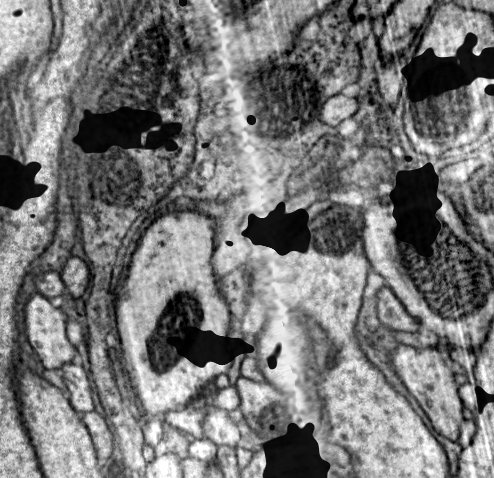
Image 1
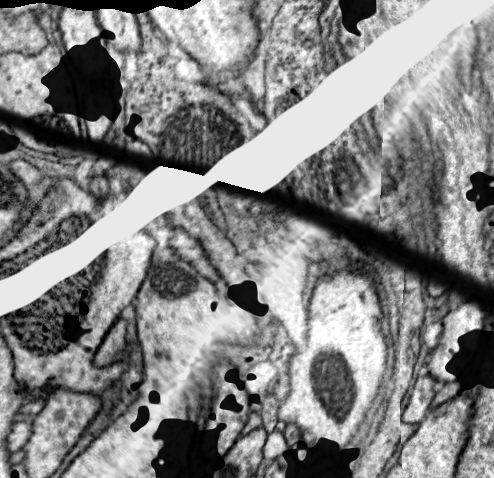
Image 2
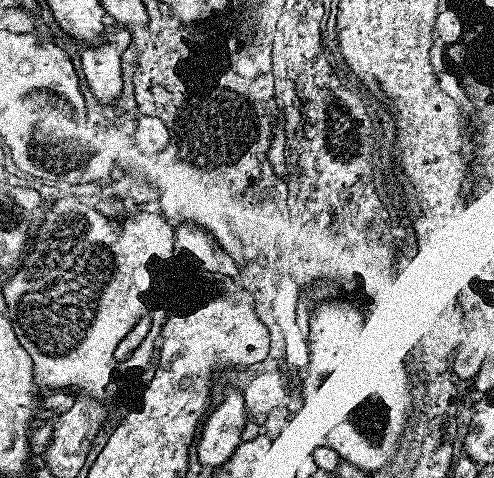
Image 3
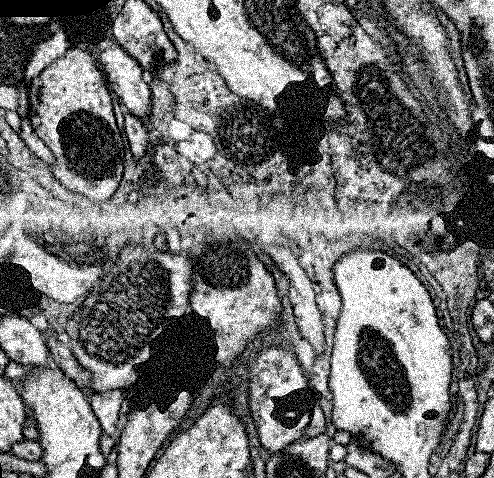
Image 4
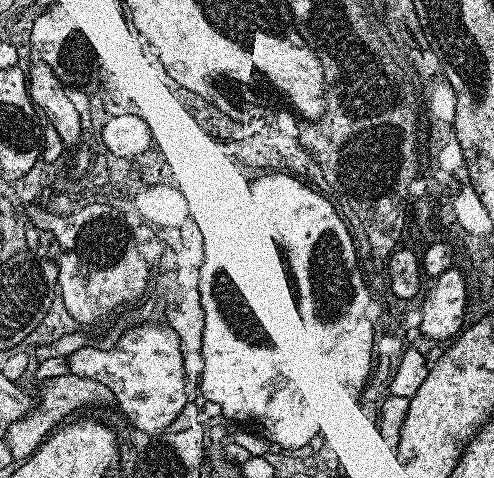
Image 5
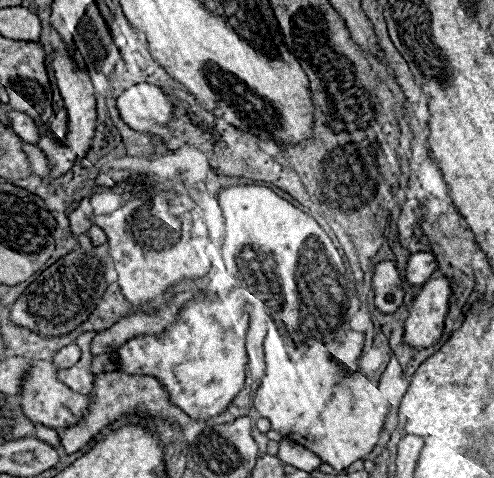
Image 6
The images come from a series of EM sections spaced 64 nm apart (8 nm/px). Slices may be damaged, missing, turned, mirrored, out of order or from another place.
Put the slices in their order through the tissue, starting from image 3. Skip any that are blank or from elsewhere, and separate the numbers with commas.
3, 2, 1, 4, 5, 6

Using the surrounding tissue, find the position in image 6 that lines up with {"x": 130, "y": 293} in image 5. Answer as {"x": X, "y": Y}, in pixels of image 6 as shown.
{"x": 191, "y": 279}

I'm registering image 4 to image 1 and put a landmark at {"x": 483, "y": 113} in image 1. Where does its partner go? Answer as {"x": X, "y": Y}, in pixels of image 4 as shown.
{"x": 44, "y": 161}

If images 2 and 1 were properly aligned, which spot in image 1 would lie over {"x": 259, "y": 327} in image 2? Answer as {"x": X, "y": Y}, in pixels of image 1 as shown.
{"x": 254, "y": 279}

